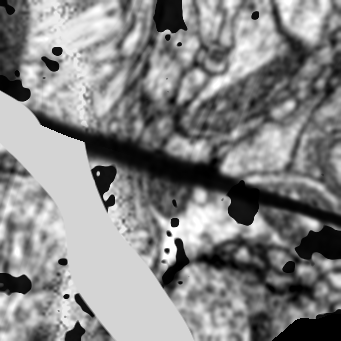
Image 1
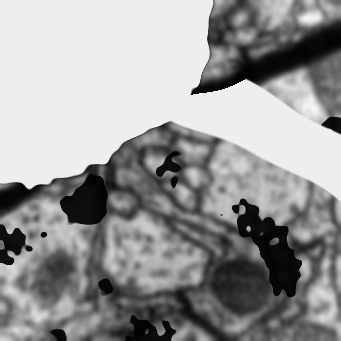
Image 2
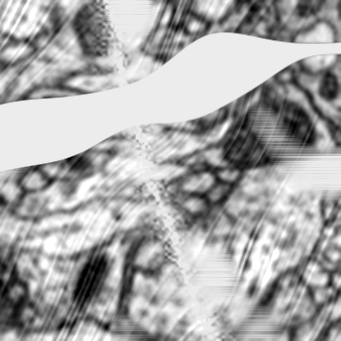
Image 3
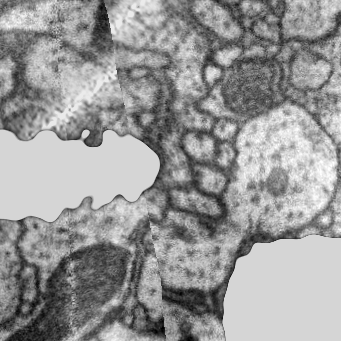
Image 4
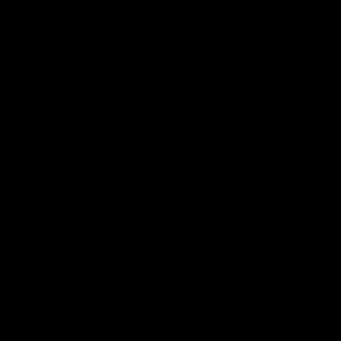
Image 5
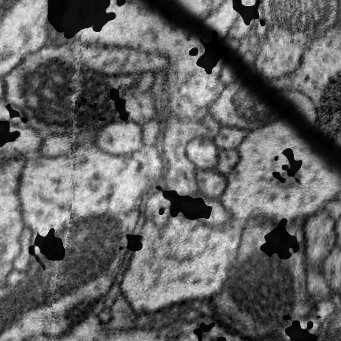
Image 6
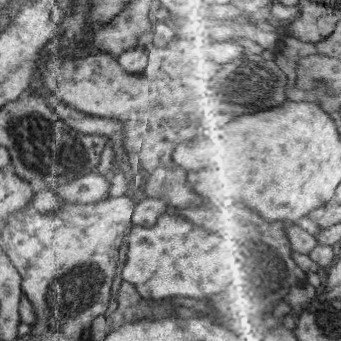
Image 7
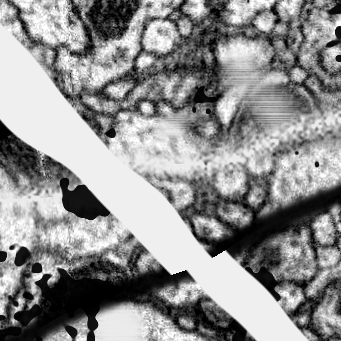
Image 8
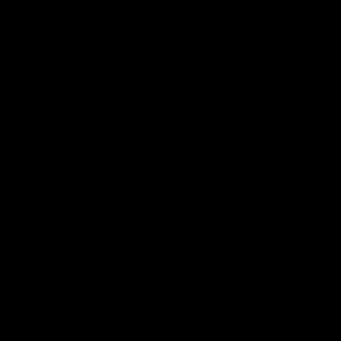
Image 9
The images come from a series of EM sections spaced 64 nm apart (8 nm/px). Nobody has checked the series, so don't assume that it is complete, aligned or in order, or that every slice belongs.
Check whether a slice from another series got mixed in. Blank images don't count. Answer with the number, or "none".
1

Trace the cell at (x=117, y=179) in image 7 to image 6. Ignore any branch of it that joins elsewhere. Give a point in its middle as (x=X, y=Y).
(x=150, y=132)

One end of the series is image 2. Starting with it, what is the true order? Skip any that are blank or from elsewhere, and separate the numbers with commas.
2, 7, 6, 4, 8, 3

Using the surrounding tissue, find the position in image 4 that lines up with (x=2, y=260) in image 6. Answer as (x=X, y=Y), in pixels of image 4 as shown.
(x=14, y=297)

